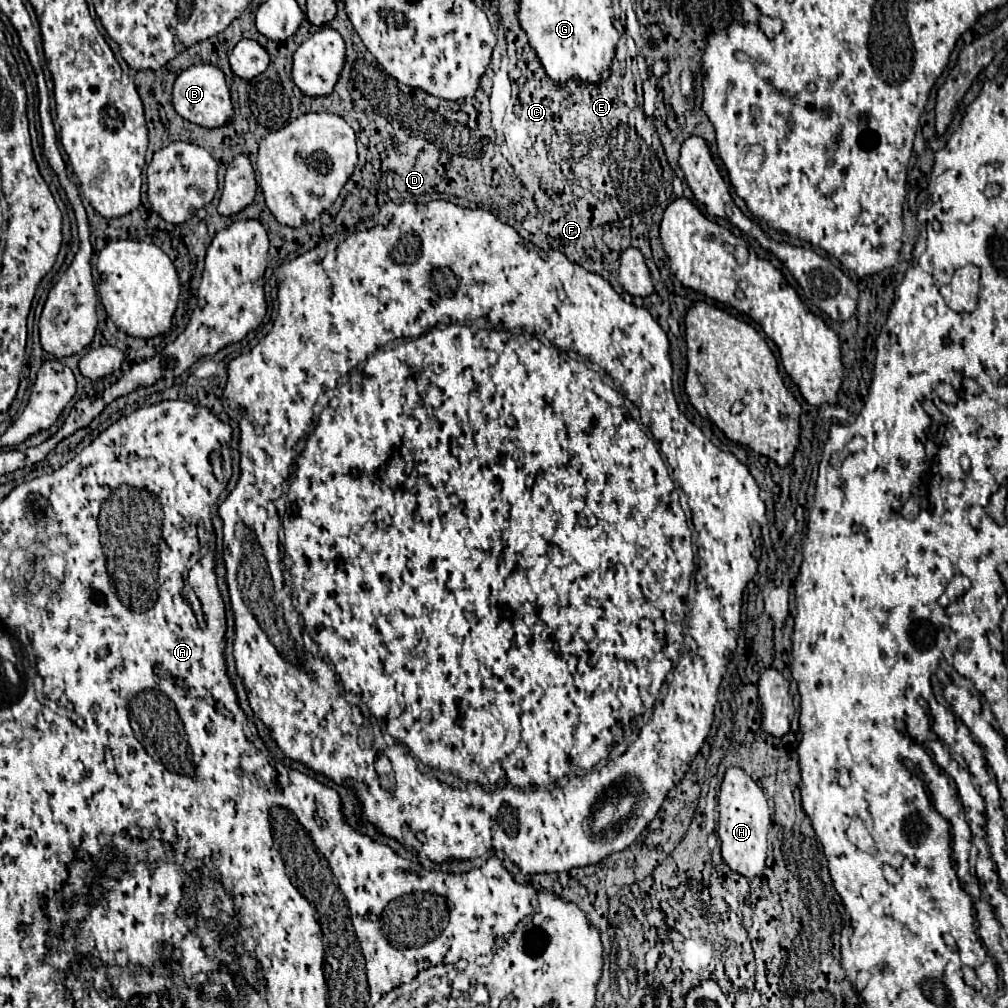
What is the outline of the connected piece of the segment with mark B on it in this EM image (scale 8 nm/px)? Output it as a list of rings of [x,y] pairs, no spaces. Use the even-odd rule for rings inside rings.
[[[191,65],[189,69],[185,69],[173,83],[173,99],[171,101],[173,101],[175,111],[183,119],[187,119],[195,125],[209,127],[209,129],[225,125],[233,115],[231,93],[225,83],[225,75],[219,67],[213,67],[213,65]]]

